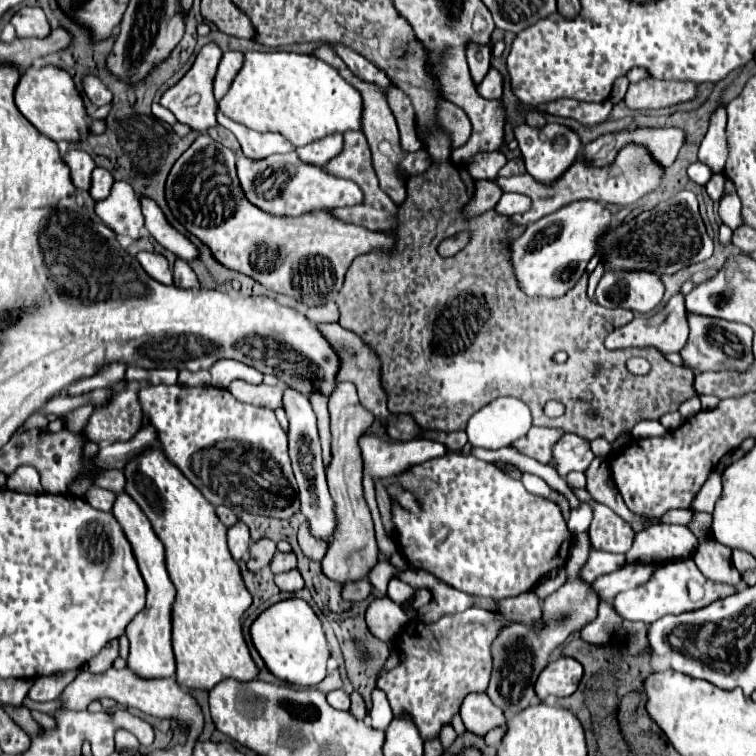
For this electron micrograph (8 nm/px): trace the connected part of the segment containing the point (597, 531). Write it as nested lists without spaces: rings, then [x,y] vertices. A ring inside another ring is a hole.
[[[571,488],[571,491],[579,500],[588,502],[594,510],[594,522],[588,530],[594,548],[610,552],[628,552],[634,540],[630,524],[624,522],[618,514],[614,514],[608,506],[596,502],[585,488]]]

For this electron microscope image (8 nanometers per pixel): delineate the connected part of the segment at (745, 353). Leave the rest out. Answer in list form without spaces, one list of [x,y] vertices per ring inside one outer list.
[[[688,312],[688,324],[690,324],[690,338],[688,344],[682,348],[680,356],[684,358],[684,364],[688,368],[698,368],[700,372],[706,370],[746,370],[750,362],[754,362],[752,356],[752,330],[746,324],[736,324],[728,320],[718,320],[702,314]]]

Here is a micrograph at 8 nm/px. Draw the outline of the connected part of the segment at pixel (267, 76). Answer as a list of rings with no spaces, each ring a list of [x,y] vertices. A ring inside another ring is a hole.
[[[246,52],[246,60],[226,96],[218,102],[222,114],[258,132],[278,132],[294,146],[330,134],[362,130],[362,94],[336,68],[310,54]]]

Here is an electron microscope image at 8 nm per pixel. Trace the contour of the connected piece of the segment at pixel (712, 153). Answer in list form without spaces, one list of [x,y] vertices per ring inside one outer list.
[[[720,106],[710,116],[708,132],[700,144],[698,160],[708,164],[714,172],[722,172],[726,162],[726,108]]]

